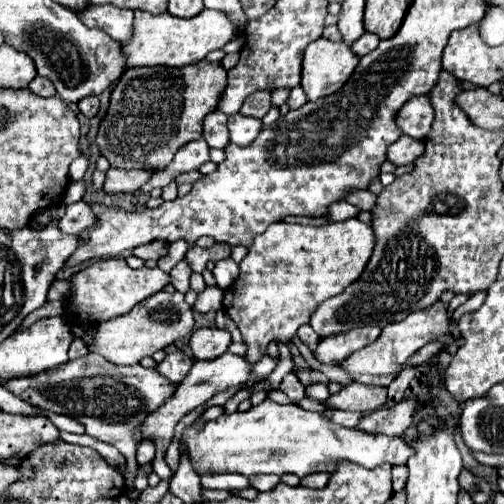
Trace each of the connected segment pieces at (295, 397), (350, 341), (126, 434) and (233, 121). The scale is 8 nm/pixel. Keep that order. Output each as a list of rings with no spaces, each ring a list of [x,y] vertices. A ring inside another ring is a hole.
[[[286,374],[286,378],[282,380],[282,384],[280,384],[280,390],[294,402],[294,404],[298,404],[300,400],[304,400],[304,386],[302,386],[302,382],[298,380],[298,378],[294,378],[294,374]]]
[[[354,328],[350,332],[342,332],[336,336],[320,338],[316,350],[312,352],[312,358],[322,364],[332,364],[332,362],[342,362],[350,352],[356,352],[358,348],[364,348],[366,344],[374,342],[380,335],[380,328]]]
[[[88,354],[76,360],[68,360],[66,364],[60,364],[50,372],[42,372],[42,376],[10,380],[6,388],[38,408],[76,418],[80,424],[84,424],[86,434],[114,444],[126,456],[126,482],[128,486],[132,486],[134,470],[138,468],[136,444],[142,440],[136,428],[142,418],[146,418],[146,414],[150,414],[154,408],[158,408],[158,404],[174,394],[176,386],[164,380],[156,370],[144,368],[142,364],[116,366],[98,354]]]
[[[234,114],[228,118],[228,130],[230,130],[230,142],[232,144],[246,146],[246,144],[250,144],[250,140],[254,140],[260,134],[262,122],[258,118]]]

